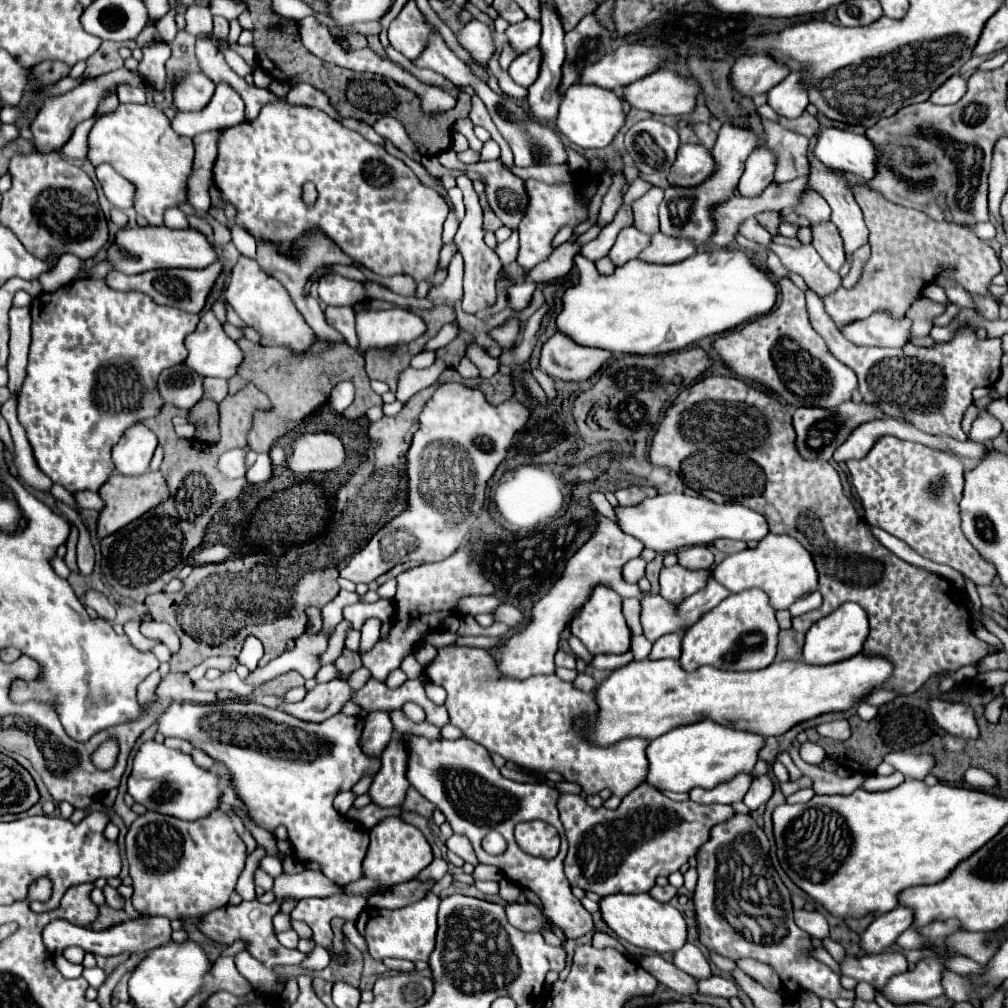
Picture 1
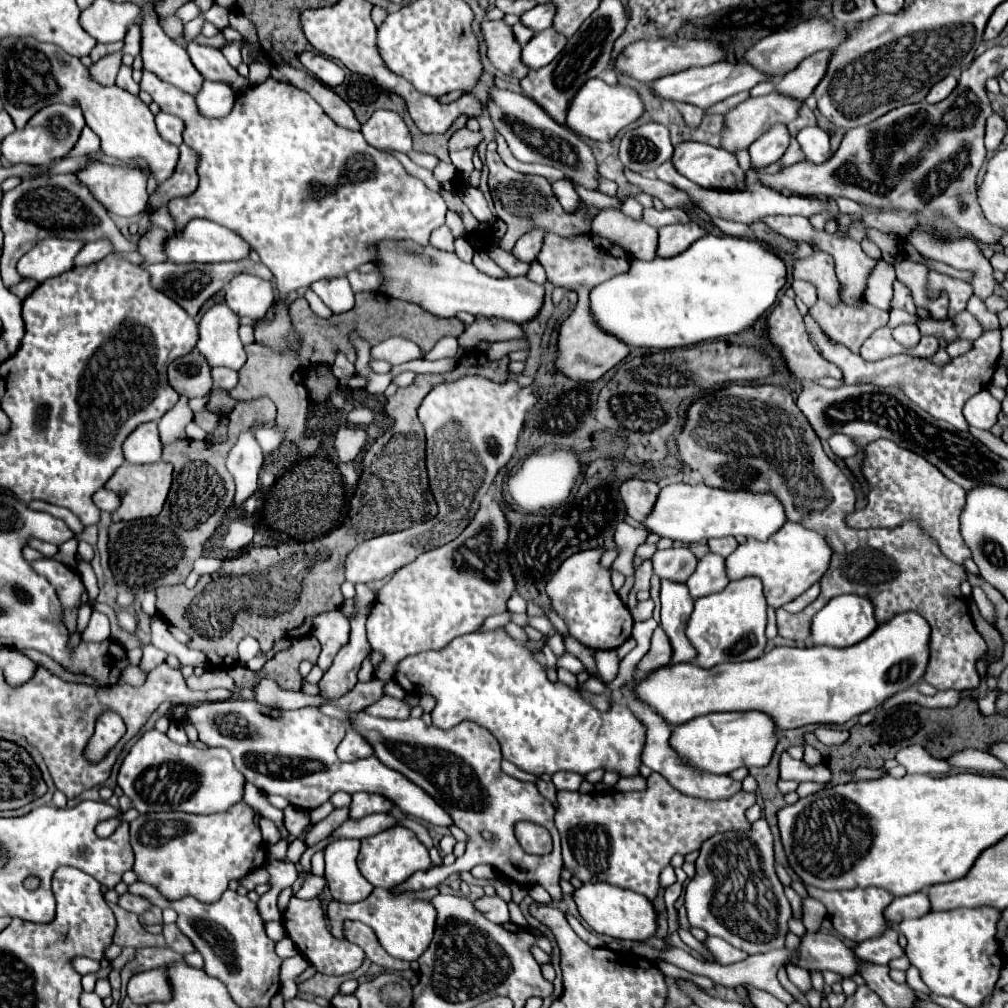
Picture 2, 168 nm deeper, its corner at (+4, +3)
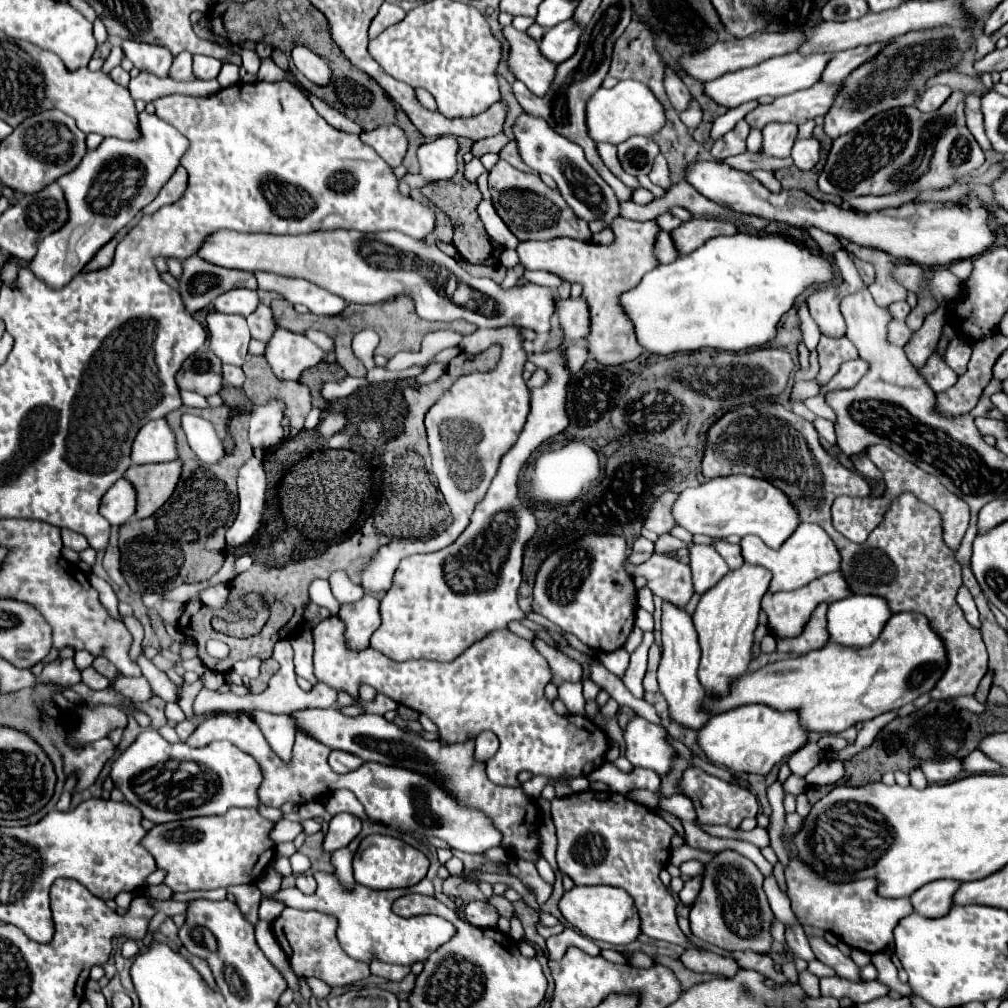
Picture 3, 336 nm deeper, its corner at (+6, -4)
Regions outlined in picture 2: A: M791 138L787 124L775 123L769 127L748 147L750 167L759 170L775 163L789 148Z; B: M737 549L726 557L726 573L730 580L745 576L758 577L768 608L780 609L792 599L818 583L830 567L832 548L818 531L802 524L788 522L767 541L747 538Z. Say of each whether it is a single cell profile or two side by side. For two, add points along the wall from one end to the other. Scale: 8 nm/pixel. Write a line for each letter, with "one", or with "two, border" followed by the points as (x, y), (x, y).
A: one
B: one

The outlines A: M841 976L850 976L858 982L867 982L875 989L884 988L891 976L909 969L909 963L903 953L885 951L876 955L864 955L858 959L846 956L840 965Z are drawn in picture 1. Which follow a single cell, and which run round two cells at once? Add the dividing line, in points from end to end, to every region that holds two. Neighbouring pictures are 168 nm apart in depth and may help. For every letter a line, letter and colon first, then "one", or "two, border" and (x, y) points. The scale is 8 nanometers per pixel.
A: one

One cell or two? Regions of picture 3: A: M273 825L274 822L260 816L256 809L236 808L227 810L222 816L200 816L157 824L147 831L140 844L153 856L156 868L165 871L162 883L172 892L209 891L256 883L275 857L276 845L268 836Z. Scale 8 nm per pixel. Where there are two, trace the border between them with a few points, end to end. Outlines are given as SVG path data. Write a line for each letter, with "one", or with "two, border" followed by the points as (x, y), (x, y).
A: one

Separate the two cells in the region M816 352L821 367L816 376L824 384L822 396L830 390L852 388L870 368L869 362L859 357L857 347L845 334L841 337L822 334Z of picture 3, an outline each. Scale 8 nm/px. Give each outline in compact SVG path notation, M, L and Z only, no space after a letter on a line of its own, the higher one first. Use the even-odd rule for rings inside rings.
M822 334L816 352L819 353L818 362L821 367L816 376L824 385L837 374L844 362L860 358L857 347L845 334L841 337Z
M861 357L844 362L837 374L824 385L824 389L821 390L820 395L824 396L830 390L852 388L865 376L869 368L869 362Z

